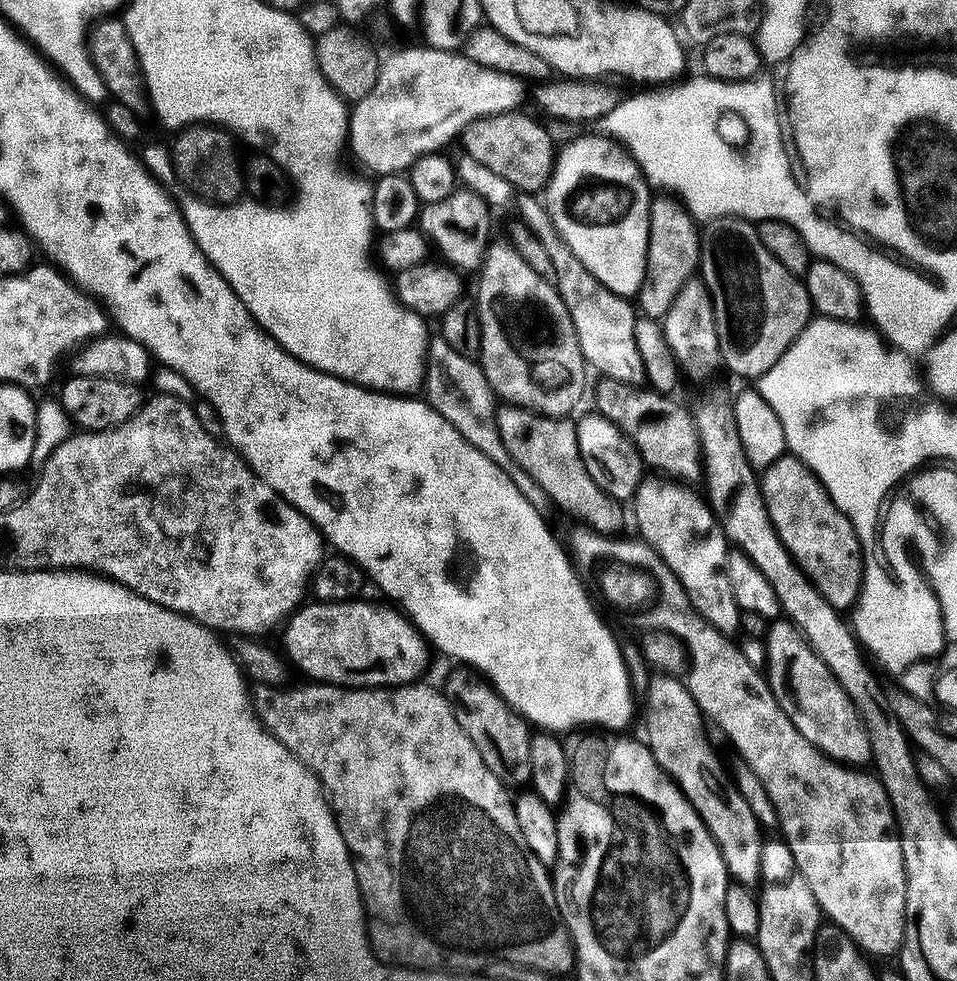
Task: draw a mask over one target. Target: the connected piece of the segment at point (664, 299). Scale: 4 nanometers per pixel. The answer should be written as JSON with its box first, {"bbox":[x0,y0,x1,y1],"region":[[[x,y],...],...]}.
{"bbox":[638,198,699,322],"region":[[[670,198],[655,199],[648,227],[647,274],[638,293],[639,311],[647,319],[658,322],[664,318],[682,286],[695,275],[699,258],[699,231],[687,209]]]}

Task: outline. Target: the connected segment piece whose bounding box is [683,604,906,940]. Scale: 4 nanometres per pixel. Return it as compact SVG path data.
M693 604L686 606L686 616L690 616L690 636L684 639L684 650L688 656L688 671L686 673L686 683L688 693L694 698L694 702L700 708L701 713L705 717L708 716L728 735L728 740L734 747L740 751L740 756L745 765L757 775L761 780L762 786L765 787L766 794L769 795L770 802L773 803L774 810L777 812L777 822L779 824L778 832L782 840L787 844L790 854L794 854L794 862L798 866L798 870L802 874L802 878L806 878L806 883L810 885L810 894L814 894L814 898L818 902L821 913L825 917L828 916L833 925L841 928L851 940L856 936L856 932L864 932L864 924L868 924L868 920L872 920L872 924L876 924L876 920L880 920L880 916L884 916L884 920L892 920L892 912L896 912L896 920L900 920L900 908L906 910L906 870L900 872L904 867L904 859L902 858L902 846L900 838L896 831L896 816L892 812L892 803L886 794L886 790L880 784L879 779L875 775L866 776L864 771L855 770L840 764L835 760L829 759L823 752L819 752L814 745L806 742L806 738L802 738L802 734L798 734L798 730L794 726L794 722L790 722L790 718L786 718L786 714L782 710L782 706L778 706L778 702L772 693L772 687L768 685L767 679L762 675L761 669L750 666L750 662L746 662L743 651L739 647L736 648L731 644L729 637L725 633L717 631L716 628L706 623L703 618L696 613Z

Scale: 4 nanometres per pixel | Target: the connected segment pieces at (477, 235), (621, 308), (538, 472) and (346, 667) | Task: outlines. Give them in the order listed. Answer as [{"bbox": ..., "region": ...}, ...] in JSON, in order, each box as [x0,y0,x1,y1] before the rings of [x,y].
[{"bbox":[418,190,492,273],"region":[[[457,190],[442,202],[425,204],[421,207],[418,227],[433,249],[440,251],[439,259],[453,269],[475,273],[483,265],[484,251],[490,243],[488,231],[492,228],[488,203],[476,192]]]},{"bbox":[520,198,645,386],"region":[[[528,198],[521,206],[520,212],[523,223],[528,225],[533,236],[550,254],[551,265],[555,267],[558,274],[557,292],[560,293],[562,302],[574,322],[574,330],[578,338],[578,346],[582,350],[585,361],[597,368],[601,377],[609,380],[617,380],[623,384],[635,384],[637,386],[645,383],[644,372],[641,366],[641,359],[638,358],[638,348],[634,343],[634,326],[638,319],[638,312],[632,308],[627,299],[620,297],[608,288],[602,286],[582,262],[566,246],[566,242],[558,234],[554,222],[550,218],[547,207],[540,204],[536,198]]]},{"bbox":[496,406,623,534],"region":[[[500,406],[496,410],[496,425],[502,446],[510,450],[510,458],[514,458],[514,462],[518,462],[534,482],[538,482],[553,505],[557,504],[574,519],[581,520],[585,529],[597,534],[616,534],[623,526],[621,501],[610,498],[610,494],[603,492],[598,482],[590,478],[590,470],[586,470],[586,462],[582,462],[578,450],[578,434],[571,419],[541,416],[526,408]]]},{"bbox":[283,598,430,689],"region":[[[364,598],[311,603],[297,607],[283,625],[284,652],[289,656],[287,659],[293,669],[301,668],[309,681],[336,684],[339,688],[391,689],[400,685],[415,685],[421,679],[419,676],[428,664],[430,645],[403,612],[395,607],[379,608],[376,604],[367,604]]]}]

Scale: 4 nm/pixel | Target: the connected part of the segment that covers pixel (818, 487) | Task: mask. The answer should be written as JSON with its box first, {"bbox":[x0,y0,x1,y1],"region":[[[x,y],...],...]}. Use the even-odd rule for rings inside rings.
{"bbox":[759,454,864,609],"region":[[[791,454],[777,458],[763,471],[759,482],[770,522],[792,559],[832,608],[851,609],[860,599],[860,586],[864,583],[864,557],[860,539],[856,537],[848,515],[833,502],[820,479]]]}

